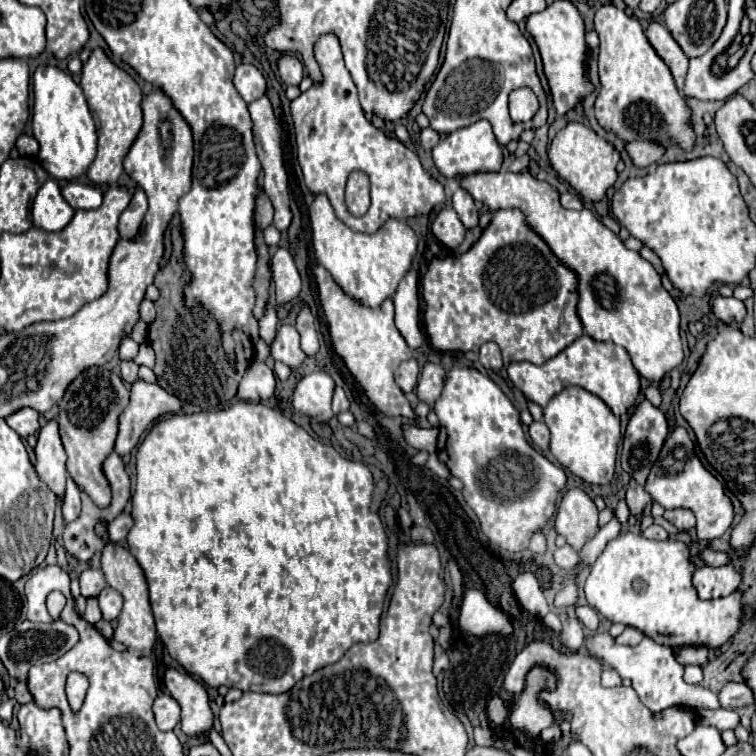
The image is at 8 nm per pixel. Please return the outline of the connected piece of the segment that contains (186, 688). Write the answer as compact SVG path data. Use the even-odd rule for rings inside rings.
M167 668L163 678L169 694L181 706L181 728L191 738L201 738L213 724L213 712L209 708L207 690L193 676Z

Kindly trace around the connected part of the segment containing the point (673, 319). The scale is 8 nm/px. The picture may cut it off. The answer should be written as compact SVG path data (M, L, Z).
M475 172L473 176L457 176L461 188L481 200L491 212L499 208L525 210L531 228L551 246L555 256L579 276L577 312L583 330L597 342L613 342L623 346L637 372L649 382L661 382L665 374L683 362L683 344L679 336L679 310L671 294L661 286L655 268L637 252L627 250L589 210L567 210L559 204L559 192L547 182L533 178L529 172Z

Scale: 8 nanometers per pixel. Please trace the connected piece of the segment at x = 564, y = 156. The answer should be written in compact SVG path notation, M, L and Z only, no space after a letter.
M569 122L563 130L557 132L549 146L549 162L553 170L563 178L587 204L599 202L605 198L605 192L615 184L617 172L615 166L619 162L619 152L613 144L603 140L597 132L579 122Z

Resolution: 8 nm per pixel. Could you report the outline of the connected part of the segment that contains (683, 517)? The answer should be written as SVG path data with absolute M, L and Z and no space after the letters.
M675 508L675 510L665 510L663 514L665 520L669 520L677 530L691 530L695 526L695 516L691 510L685 508Z

